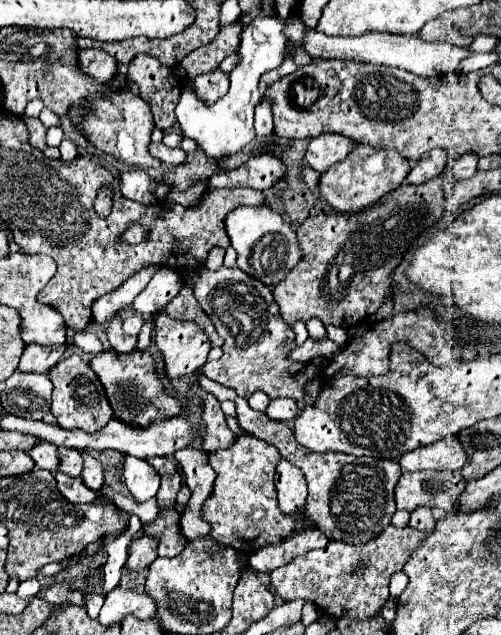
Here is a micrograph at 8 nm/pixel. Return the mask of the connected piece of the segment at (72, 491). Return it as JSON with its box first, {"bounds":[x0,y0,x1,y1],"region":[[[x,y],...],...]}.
{"bounds":[56,474,100,504],"region":[[[56,474],[56,486],[58,490],[72,502],[72,504],[88,504],[94,502],[96,498],[100,498],[98,492],[92,492],[80,478],[70,478],[64,474]]]}

